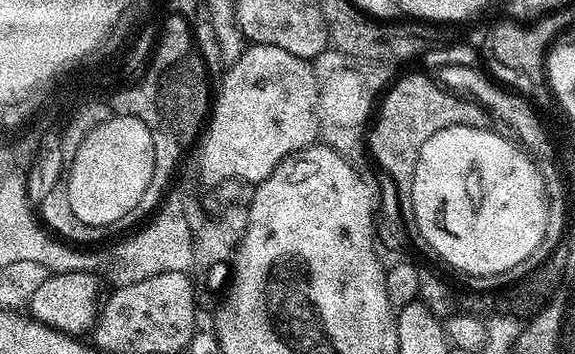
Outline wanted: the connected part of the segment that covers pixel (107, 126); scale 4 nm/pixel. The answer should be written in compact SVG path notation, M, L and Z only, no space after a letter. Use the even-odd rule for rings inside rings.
M113 115L109 120L102 121L97 128L87 129L82 146L78 146L66 168L66 189L75 217L80 222L101 230L107 229L107 224L124 222L126 214L134 210L141 201L154 172L154 141L150 139L150 130L147 129L146 122L138 122L138 118L129 115Z

